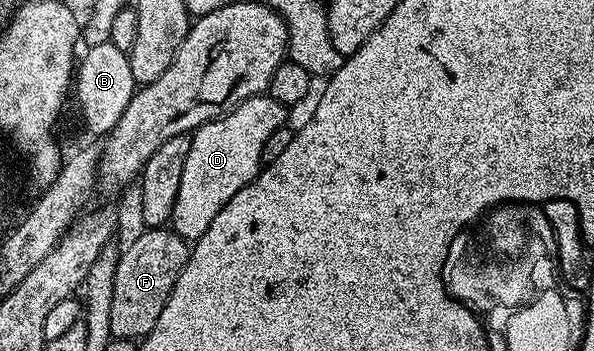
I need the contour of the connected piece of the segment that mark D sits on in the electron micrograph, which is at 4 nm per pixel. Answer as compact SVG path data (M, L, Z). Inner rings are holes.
M255 95L239 103L227 115L211 119L191 132L190 154L186 156L186 165L182 168L182 181L178 185L178 197L170 220L171 230L186 241L195 241L210 229L210 221L262 169L260 154L263 143L278 128L285 126L286 108L274 101L269 95Z

